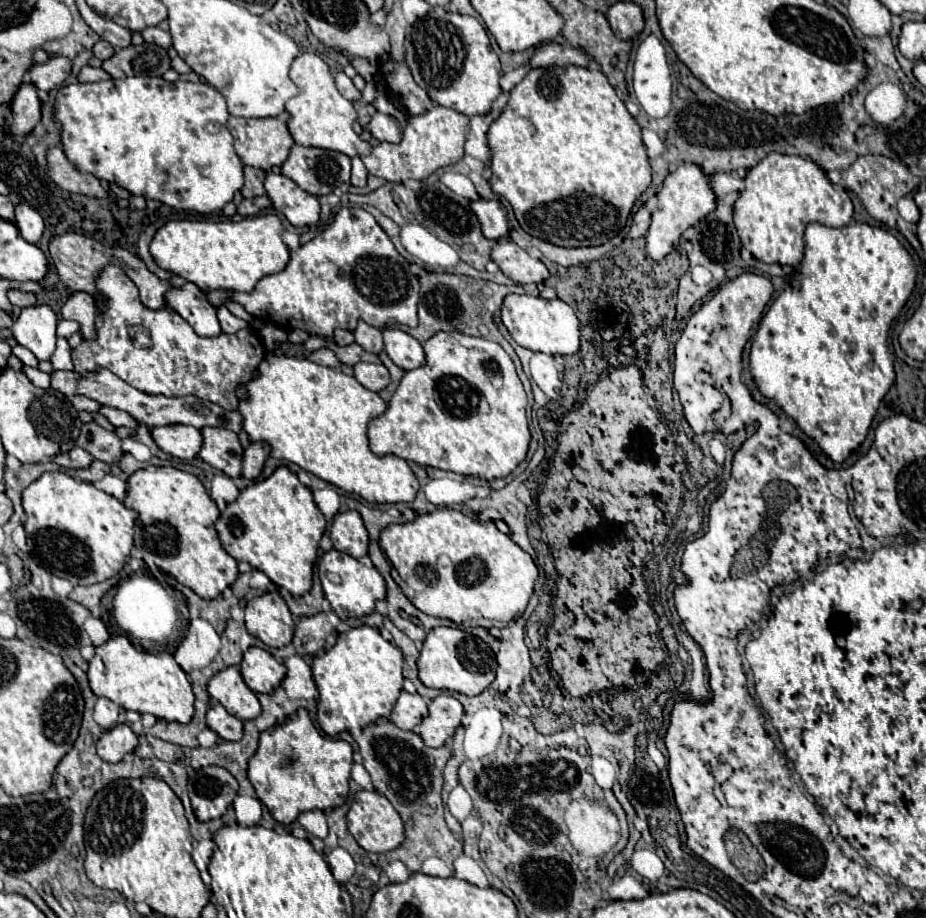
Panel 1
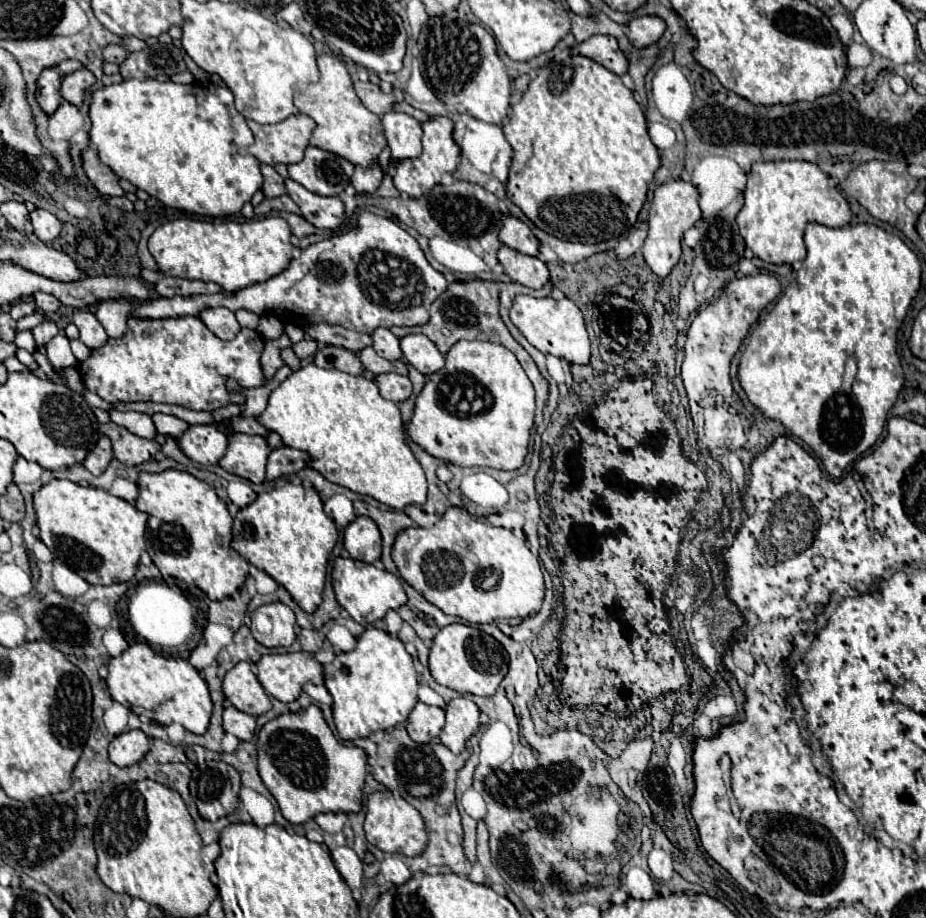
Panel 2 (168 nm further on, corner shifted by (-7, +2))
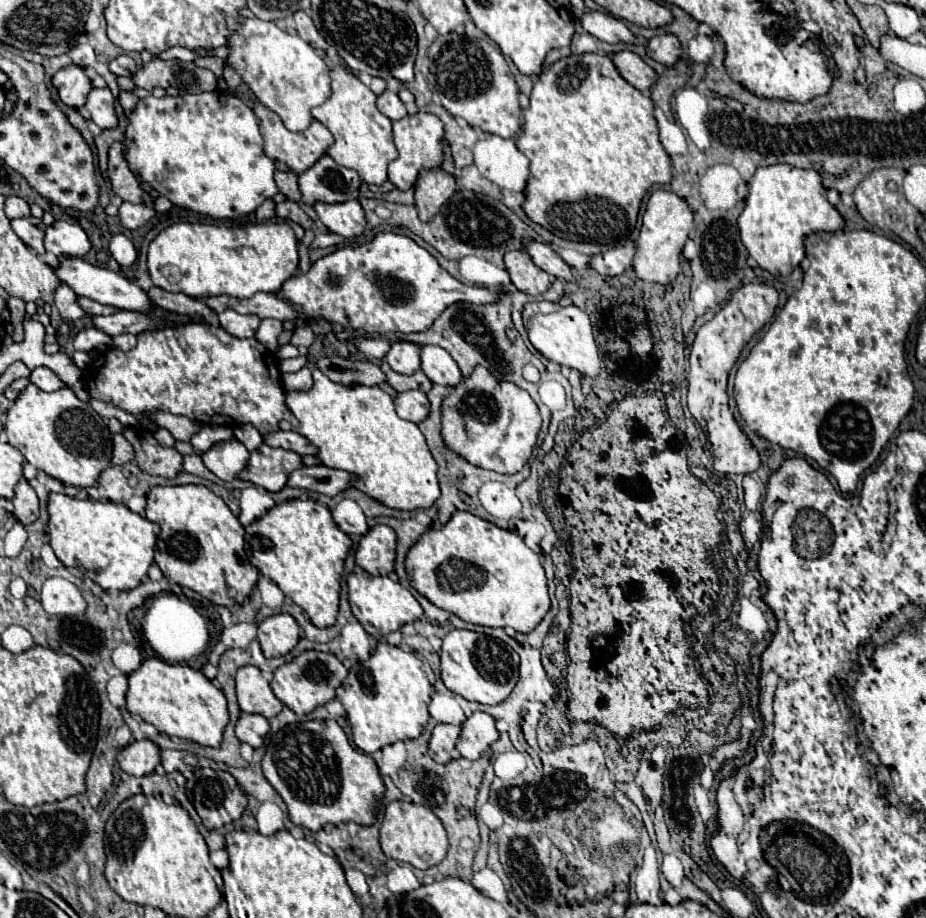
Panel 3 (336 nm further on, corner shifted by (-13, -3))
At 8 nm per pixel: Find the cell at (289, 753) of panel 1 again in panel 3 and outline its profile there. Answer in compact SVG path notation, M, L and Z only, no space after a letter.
M309 719L283 727L271 735L261 763L263 775L285 801L295 825L319 831L327 823L375 823L375 805L383 797L385 785L373 757L353 749L337 721Z

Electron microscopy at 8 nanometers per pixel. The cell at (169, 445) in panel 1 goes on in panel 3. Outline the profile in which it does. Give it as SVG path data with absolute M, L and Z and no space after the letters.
M237 439L215 443L209 451L201 455L205 467L223 481L233 481L237 473L245 467L249 451Z

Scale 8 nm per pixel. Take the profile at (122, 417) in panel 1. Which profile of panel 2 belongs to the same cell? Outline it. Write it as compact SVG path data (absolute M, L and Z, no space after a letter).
M153 414L153 422L159 434L163 436L171 436L171 438L179 438L181 432L185 432L185 428L189 428L189 424L185 420L179 420L175 416L167 416L167 414Z

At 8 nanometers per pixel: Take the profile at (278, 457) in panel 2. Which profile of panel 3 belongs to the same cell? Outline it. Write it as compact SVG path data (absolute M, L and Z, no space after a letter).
M303 465L289 475L287 485L333 497L349 487L351 477L353 477L351 473L341 471L341 469L331 469L325 465L311 465L311 467Z

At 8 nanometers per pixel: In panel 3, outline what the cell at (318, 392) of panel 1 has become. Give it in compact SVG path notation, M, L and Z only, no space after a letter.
M315 369L313 371L313 387L307 391L287 393L285 405L295 415L299 425L295 427L289 421L281 421L279 427L285 431L295 431L295 433L307 437L317 447L317 459L321 463L355 475L357 479L353 479L351 485L355 489L363 491L367 497L371 497L391 509L413 511L413 509L429 509L435 503L435 499L441 495L439 483L437 483L437 465L427 449L423 433L419 431L419 427L413 421L401 419L395 413L393 399L379 387L339 385Z

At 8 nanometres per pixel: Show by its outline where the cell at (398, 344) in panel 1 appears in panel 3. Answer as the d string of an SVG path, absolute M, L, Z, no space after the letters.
M423 345L421 347L421 371L433 383L449 385L449 387L457 385L463 379L453 357L437 345Z

